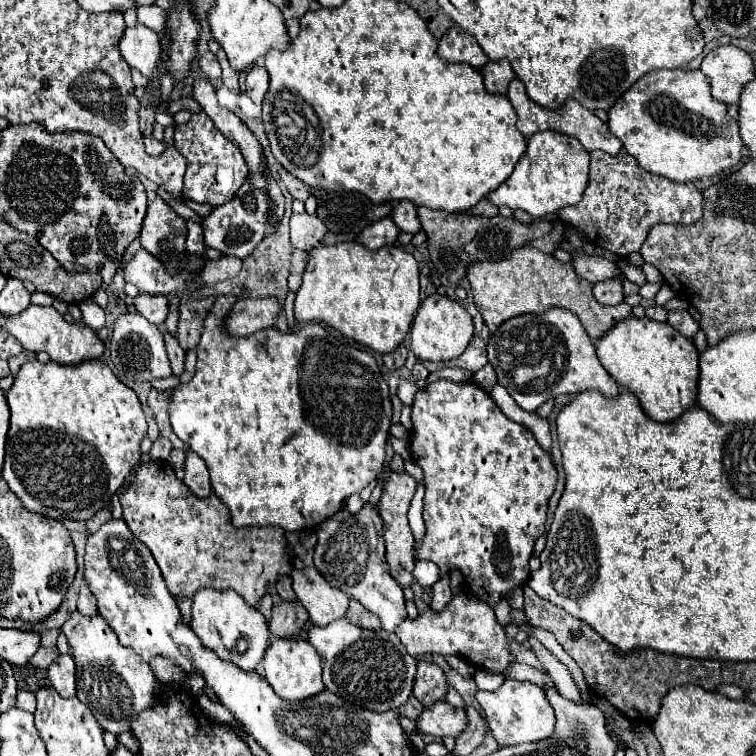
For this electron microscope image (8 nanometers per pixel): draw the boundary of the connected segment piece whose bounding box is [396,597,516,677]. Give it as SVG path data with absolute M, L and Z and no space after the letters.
M452 597L452 601L440 613L428 609L422 611L414 621L404 619L396 627L396 635L410 655L422 655L422 653L458 655L460 659L470 661L476 669L484 667L484 671L500 673L504 677L508 675L510 665L516 661L510 647L508 645L504 647L504 641L508 641L506 631L496 621L494 611L486 603L476 601L472 597Z

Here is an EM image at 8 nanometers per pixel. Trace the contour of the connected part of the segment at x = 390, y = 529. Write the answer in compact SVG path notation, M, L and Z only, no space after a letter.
M384 465L382 473L378 475L378 479L382 481L382 497L380 497L380 503L378 503L378 513L384 521L384 543L386 543L386 563L390 567L390 575L398 581L400 587L410 587L414 583L414 565L416 565L416 559L414 559L414 549L412 549L412 541L414 541L414 535L410 531L410 525L408 525L408 507L410 507L410 501L414 497L414 491L416 491L416 481L408 475L408 473L394 473L390 469L390 465Z

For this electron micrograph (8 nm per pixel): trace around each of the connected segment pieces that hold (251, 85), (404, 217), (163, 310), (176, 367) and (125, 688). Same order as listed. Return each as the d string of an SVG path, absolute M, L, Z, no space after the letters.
M256 65L246 75L246 95L260 105L264 101L266 91L268 91L268 71L262 65Z
M398 201L392 209L392 215L390 219L396 223L396 227L404 233L418 233L422 227L420 227L420 221L418 221L418 215L416 215L416 207L410 203L410 201Z
M140 293L134 299L134 305L142 317L152 321L154 325L162 325L168 315L168 297L166 295L148 295Z
M164 335L164 341L166 341L166 351L168 351L168 357L170 357L170 363L172 363L172 371L176 377L180 377L184 373L184 355L186 351L178 345L178 339L174 339L172 335Z
M78 611L70 615L70 619L64 623L62 633L68 637L72 657L76 661L76 697L90 707L98 723L104 731L110 731L114 735L120 735L122 731L130 729L130 721L136 719L136 715L158 701L158 681L150 669L148 663L144 663L136 651L130 647L120 645L116 633L108 627L108 623L96 615L96 617L84 617Z

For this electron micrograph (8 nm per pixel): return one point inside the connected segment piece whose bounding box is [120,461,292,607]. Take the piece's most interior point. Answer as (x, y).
(195, 545)

